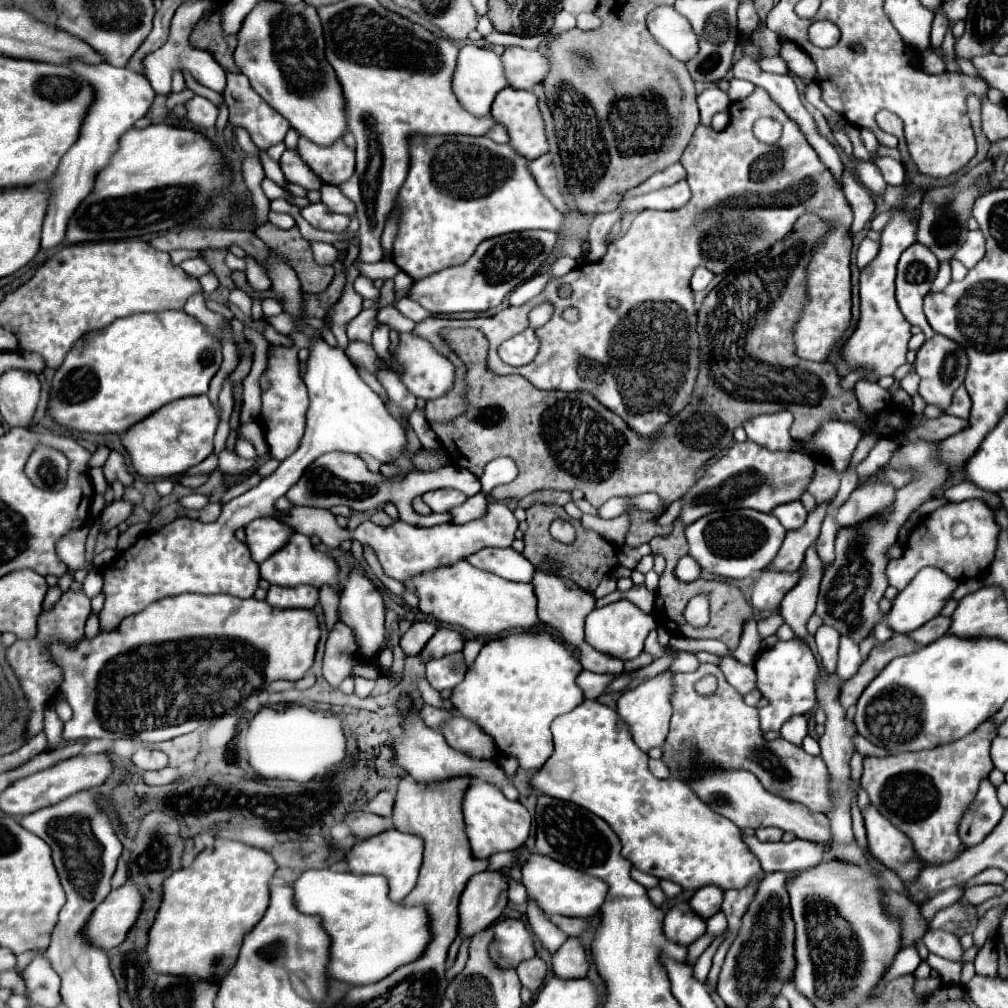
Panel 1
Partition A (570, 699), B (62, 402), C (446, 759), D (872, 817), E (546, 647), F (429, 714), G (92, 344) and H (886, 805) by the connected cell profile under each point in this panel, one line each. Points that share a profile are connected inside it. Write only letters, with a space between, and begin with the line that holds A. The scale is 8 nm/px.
A E
B G
C
D
F
H

